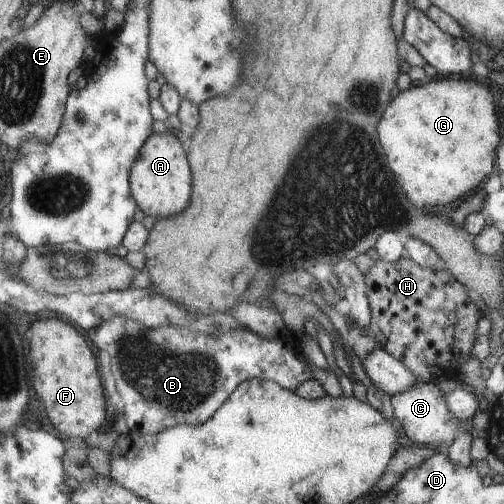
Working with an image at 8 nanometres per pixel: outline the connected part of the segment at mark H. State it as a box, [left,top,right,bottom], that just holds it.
[364,257,479,385]

